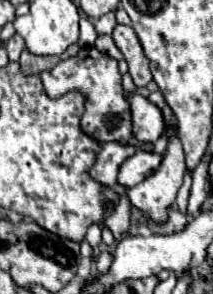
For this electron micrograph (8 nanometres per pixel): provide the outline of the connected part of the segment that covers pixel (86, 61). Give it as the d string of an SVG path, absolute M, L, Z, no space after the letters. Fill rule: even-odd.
M95 46L81 48L77 56L61 60L55 68L41 72L43 88L49 98L61 98L63 94L77 90L85 96L85 112L81 116L81 130L95 138L99 144L119 142L127 144L131 140L131 108L125 100L121 74L117 70L117 62L111 56L101 54Z

